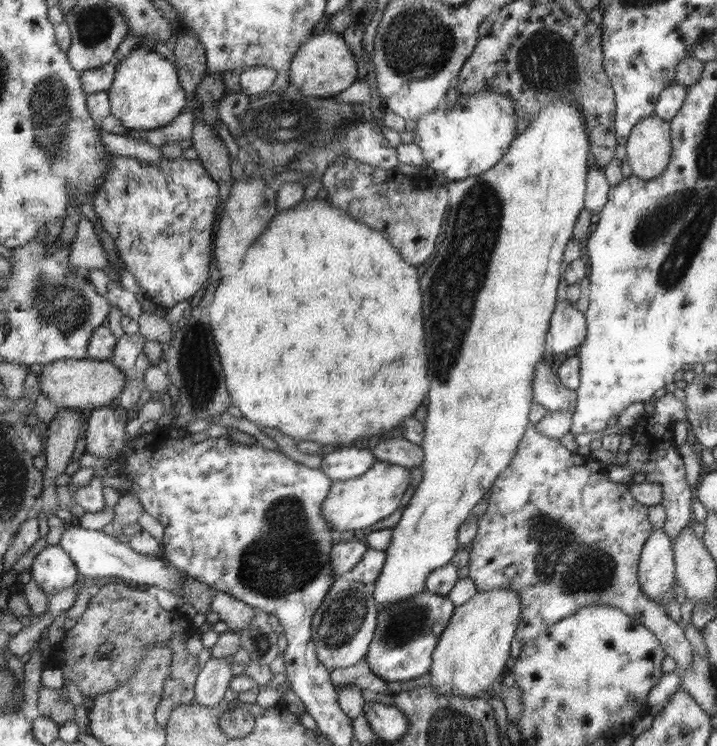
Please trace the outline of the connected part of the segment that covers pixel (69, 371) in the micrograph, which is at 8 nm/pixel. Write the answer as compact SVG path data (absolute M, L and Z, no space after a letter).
M68 359L42 365L38 375L40 392L54 399L58 408L90 411L108 406L118 394L122 393L126 382L132 375L126 376L111 360Z

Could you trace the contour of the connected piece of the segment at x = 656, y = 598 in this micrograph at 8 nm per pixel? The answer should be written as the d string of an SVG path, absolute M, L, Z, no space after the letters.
M653 530L640 556L642 590L653 602L662 604L664 594L675 584L673 542L663 530Z

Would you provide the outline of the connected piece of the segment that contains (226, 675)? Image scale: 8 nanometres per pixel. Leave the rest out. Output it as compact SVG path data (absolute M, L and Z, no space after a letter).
M227 658L208 660L195 683L195 702L204 706L223 704L224 694L230 688L236 672Z

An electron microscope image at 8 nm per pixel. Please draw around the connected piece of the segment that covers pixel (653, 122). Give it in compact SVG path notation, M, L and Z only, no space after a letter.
M655 115L634 127L626 141L626 160L633 176L642 181L660 177L672 160L672 131L669 122Z

